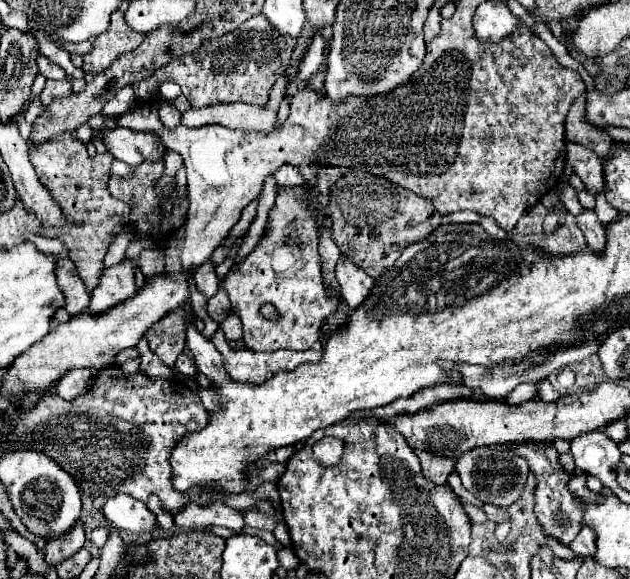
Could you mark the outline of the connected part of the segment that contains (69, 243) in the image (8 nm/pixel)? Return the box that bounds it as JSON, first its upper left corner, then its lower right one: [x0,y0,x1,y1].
[29,134,129,290]

